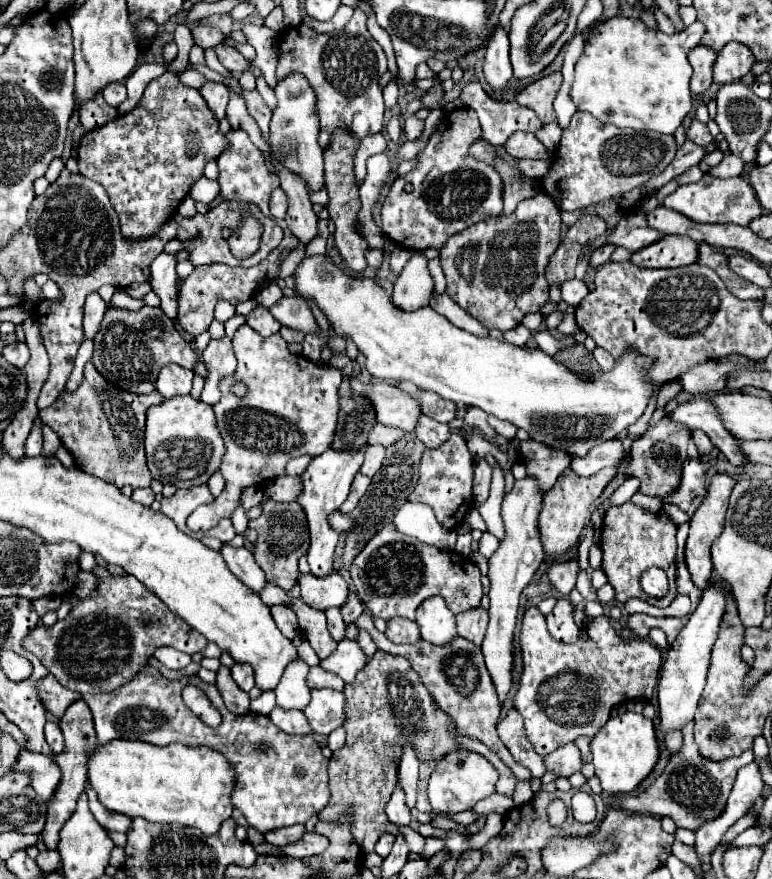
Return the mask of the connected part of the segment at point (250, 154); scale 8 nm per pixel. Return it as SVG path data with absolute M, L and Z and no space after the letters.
M231 130L227 136L227 150L223 150L223 154L217 158L219 164L219 186L221 186L221 198L223 200L235 200L235 202L253 202L261 208L261 212L265 216L269 216L269 196L275 188L279 188L279 178L277 174L271 174L267 170L265 164L265 156L263 152L249 140L247 132L243 130Z

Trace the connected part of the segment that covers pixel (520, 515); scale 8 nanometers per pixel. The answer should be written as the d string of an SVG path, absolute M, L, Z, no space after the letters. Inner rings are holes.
M523 478L515 480L515 486L509 494L503 498L503 508L501 508L501 518L505 526L505 538L501 540L499 548L495 554L489 558L489 580L491 580L491 590L489 590L489 628L487 636L481 644L485 664L489 668L489 674L495 682L499 700L503 702L509 688L511 688L511 664L513 664L513 632L517 624L517 612L519 612L519 596L523 588L533 580L535 572L541 568L543 562L543 546L539 538L539 526L537 526L537 516L541 512L545 492L539 486L537 478Z

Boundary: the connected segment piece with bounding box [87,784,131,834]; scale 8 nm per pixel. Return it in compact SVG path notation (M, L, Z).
M87 784L87 796L89 796L89 808L91 808L95 820L101 822L103 828L107 828L107 830L115 830L115 832L123 832L123 834L129 830L129 826L131 826L131 818L127 818L127 816L123 816L123 814L117 814L117 812L111 812L111 810L103 808L103 806L99 804L95 792L91 790L89 784Z

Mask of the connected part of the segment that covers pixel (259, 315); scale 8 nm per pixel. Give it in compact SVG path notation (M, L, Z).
M257 306L249 316L247 316L247 324L259 332L261 336L271 336L275 332L279 332L281 324L273 318L269 309L264 306Z

